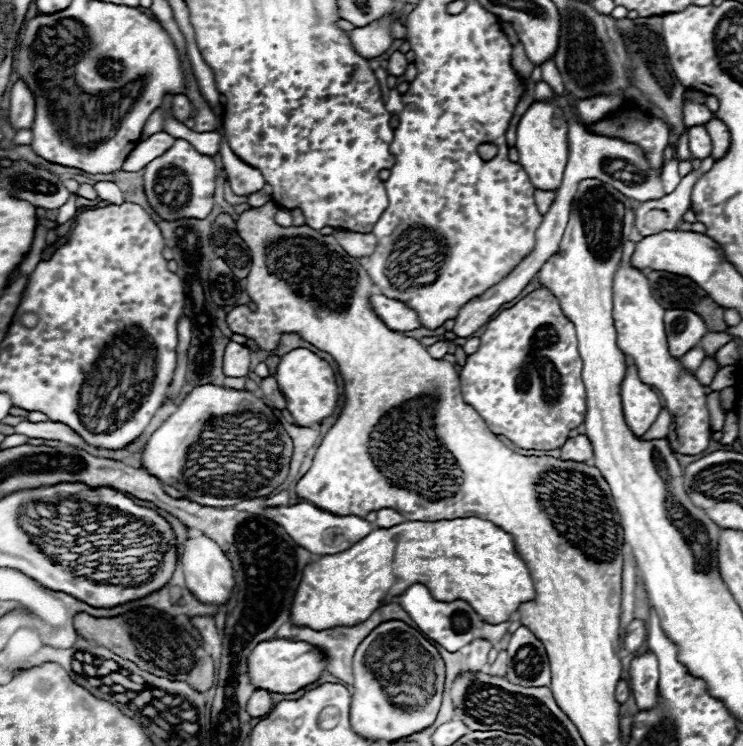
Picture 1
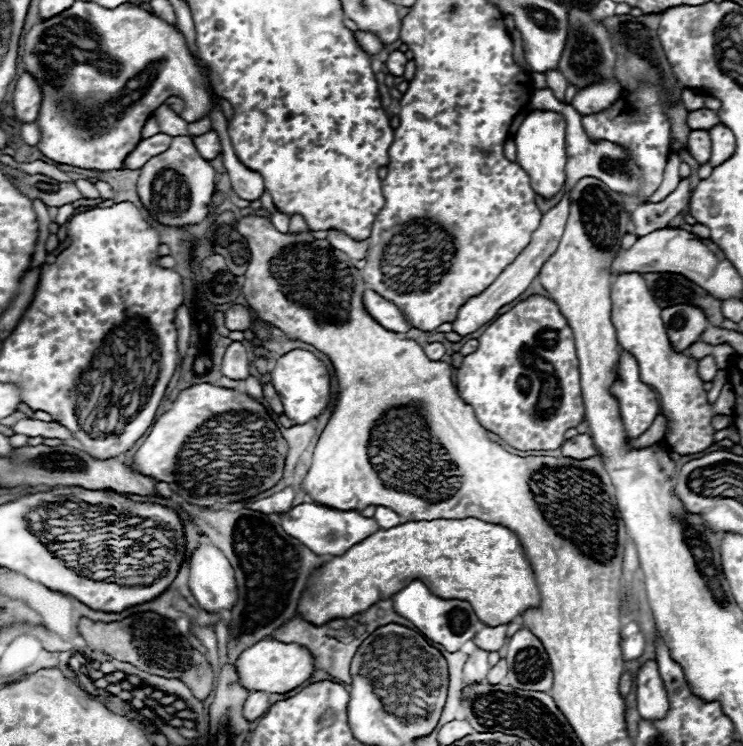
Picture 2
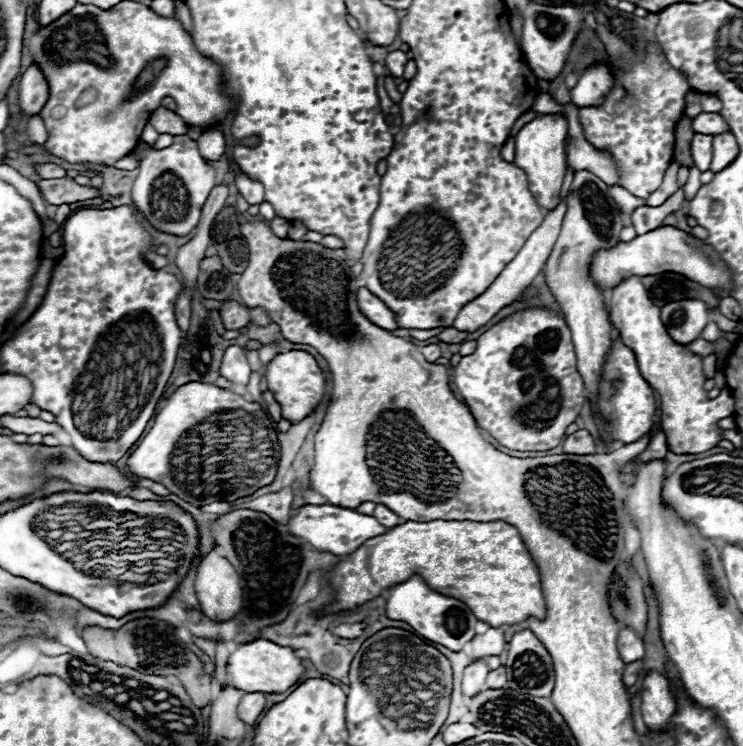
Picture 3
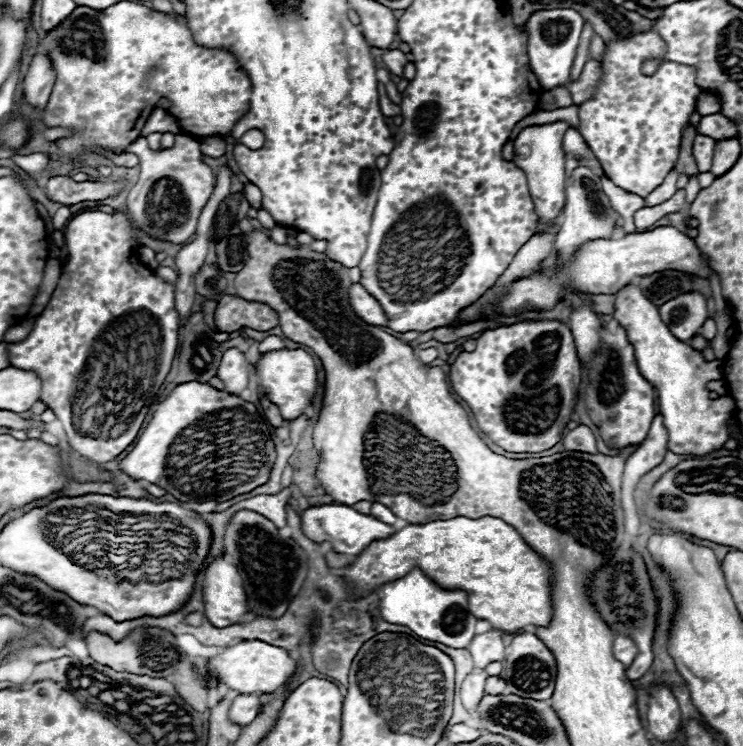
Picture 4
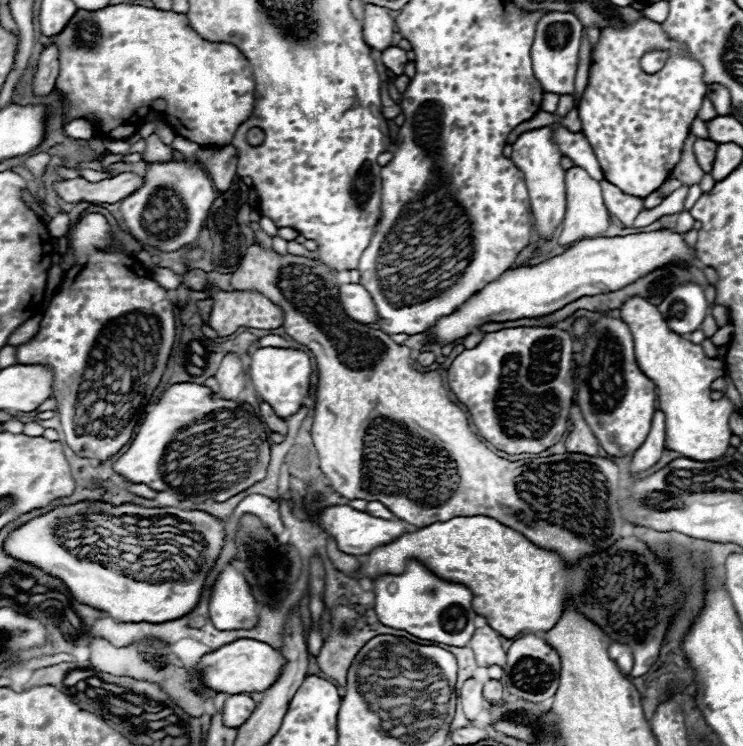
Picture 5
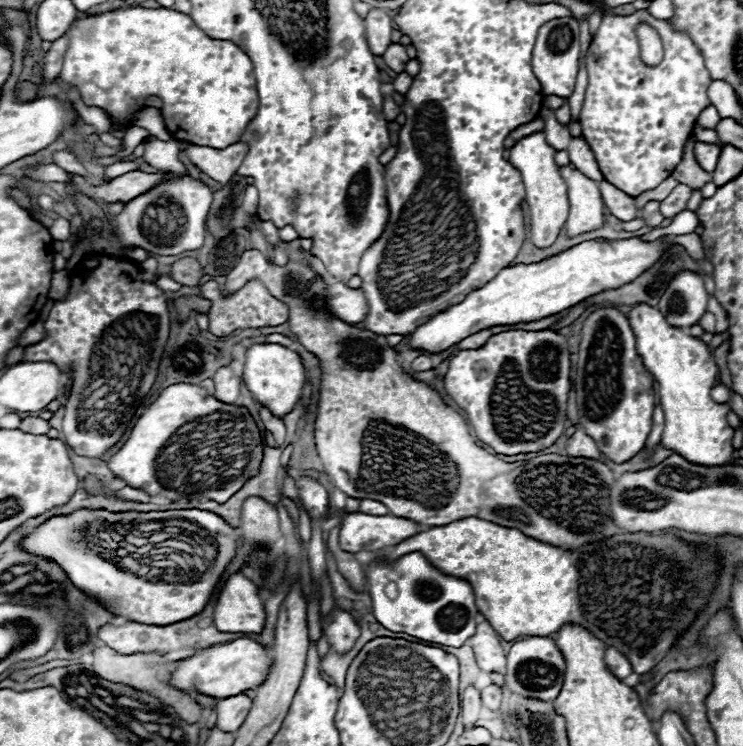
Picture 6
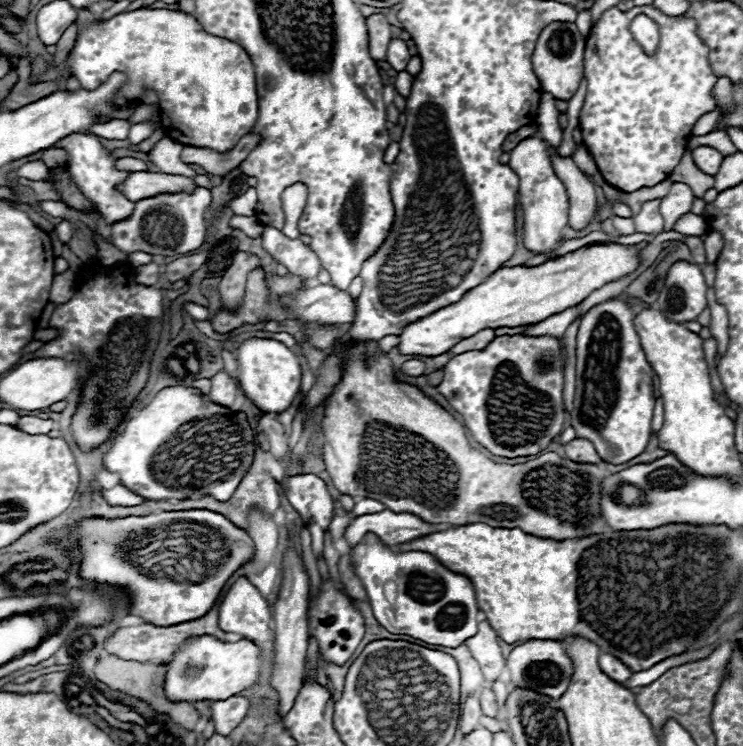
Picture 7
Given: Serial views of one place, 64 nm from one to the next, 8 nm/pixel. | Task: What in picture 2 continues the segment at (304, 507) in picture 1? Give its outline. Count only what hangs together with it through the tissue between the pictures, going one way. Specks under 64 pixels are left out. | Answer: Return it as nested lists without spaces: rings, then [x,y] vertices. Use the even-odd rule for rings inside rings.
[[[298,504],[290,512],[282,514],[282,526],[290,536],[296,536],[306,548],[312,548],[316,554],[332,554],[340,556],[348,552],[354,544],[360,540],[372,536],[372,532],[378,532],[380,526],[374,518],[366,518],[354,510],[336,510],[322,504]]]

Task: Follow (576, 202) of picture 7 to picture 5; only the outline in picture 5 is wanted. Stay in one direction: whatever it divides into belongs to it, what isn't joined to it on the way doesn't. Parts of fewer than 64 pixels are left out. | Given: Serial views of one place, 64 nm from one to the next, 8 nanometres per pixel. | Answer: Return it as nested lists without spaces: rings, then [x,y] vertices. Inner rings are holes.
[[[574,166],[574,168],[566,170],[564,178],[566,178],[568,206],[566,206],[566,216],[564,216],[564,222],[562,222],[562,234],[560,234],[558,242],[562,246],[568,246],[568,244],[574,244],[574,242],[578,242],[582,238],[590,238],[590,236],[602,234],[610,226],[610,212],[608,212],[608,208],[604,204],[600,182],[590,178],[586,174],[586,170]]]

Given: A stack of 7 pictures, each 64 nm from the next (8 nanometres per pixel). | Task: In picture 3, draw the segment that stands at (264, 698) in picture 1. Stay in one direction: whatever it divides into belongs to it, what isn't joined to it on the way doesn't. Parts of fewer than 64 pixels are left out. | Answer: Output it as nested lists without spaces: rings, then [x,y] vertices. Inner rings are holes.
[[[252,692],[252,694],[246,694],[242,696],[238,708],[236,708],[236,714],[240,716],[240,720],[244,720],[244,724],[254,724],[258,720],[258,716],[262,714],[264,710],[264,694],[262,692]]]

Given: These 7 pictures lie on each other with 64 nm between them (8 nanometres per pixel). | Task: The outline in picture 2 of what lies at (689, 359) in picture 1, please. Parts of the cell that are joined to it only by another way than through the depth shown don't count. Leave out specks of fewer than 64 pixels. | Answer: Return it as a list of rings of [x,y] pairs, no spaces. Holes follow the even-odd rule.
[[[696,342],[696,344],[692,344],[690,348],[686,348],[684,352],[686,352],[686,354],[690,354],[690,356],[694,356],[696,360],[702,360],[704,356],[712,356],[712,354],[714,354],[714,350],[716,350],[716,348],[712,348],[710,344]]]

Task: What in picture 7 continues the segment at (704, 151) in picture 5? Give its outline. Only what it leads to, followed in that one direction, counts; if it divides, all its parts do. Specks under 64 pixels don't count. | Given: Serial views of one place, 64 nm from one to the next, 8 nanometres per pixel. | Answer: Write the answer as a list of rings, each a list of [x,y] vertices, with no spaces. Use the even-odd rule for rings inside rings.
[[[700,146],[700,148],[696,148],[696,150],[692,152],[692,158],[694,158],[694,164],[696,164],[704,174],[710,174],[710,176],[714,176],[714,174],[720,170],[720,164],[722,164],[722,160],[724,160],[724,156],[722,156],[718,150],[710,148],[710,146]]]

